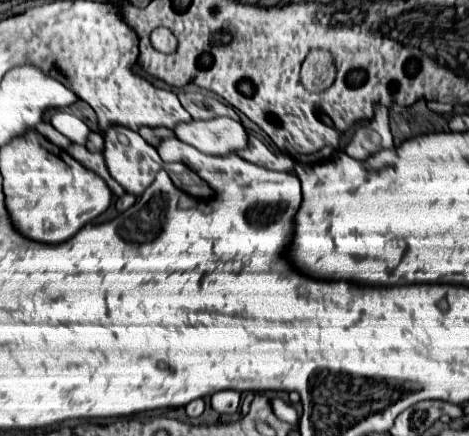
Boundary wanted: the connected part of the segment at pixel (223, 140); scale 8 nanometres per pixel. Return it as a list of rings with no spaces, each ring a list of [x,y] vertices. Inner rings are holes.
[[[215,117],[209,121],[189,121],[175,127],[175,137],[209,155],[229,155],[247,149],[249,135],[241,121]]]

